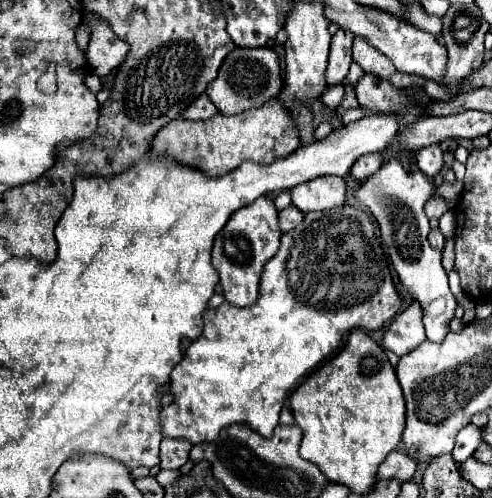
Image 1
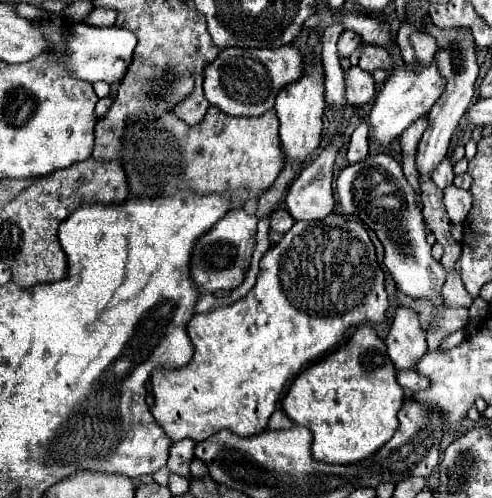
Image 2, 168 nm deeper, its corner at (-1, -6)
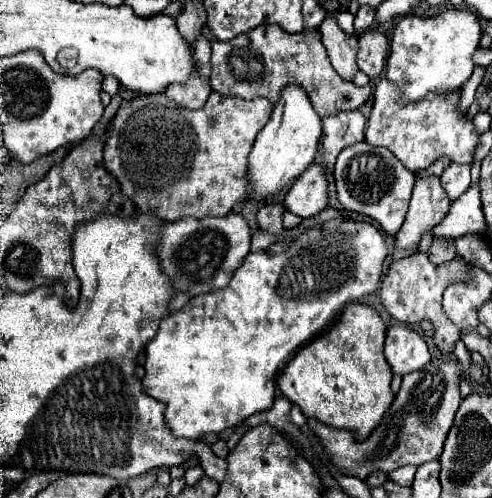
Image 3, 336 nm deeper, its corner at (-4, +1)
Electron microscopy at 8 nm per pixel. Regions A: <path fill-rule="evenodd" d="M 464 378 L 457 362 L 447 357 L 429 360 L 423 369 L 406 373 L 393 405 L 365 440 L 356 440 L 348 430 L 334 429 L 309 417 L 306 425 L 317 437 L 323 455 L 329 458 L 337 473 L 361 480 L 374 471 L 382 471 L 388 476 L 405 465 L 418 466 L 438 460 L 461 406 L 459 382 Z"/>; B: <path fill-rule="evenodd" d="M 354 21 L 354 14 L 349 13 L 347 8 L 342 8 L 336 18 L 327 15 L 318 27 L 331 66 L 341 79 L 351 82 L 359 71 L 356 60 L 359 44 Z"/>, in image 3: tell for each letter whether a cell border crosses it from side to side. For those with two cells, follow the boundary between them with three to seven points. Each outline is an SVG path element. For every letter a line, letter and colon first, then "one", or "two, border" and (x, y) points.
A: one
B: two, border (336, 18), (336, 24), (345, 33), (354, 34)

